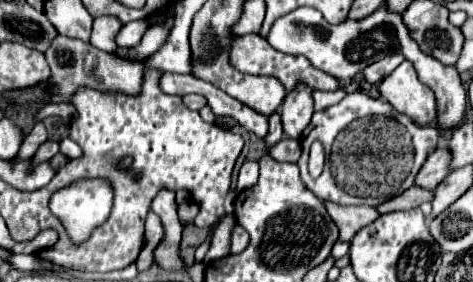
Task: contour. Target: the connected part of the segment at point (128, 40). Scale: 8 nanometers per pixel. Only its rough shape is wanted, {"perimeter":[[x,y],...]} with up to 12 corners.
{"perimeter":[[134,20],[120,28],[116,44],[134,48],[150,24]]}

